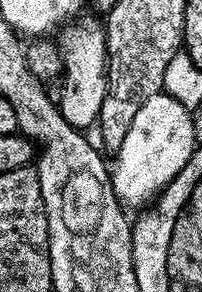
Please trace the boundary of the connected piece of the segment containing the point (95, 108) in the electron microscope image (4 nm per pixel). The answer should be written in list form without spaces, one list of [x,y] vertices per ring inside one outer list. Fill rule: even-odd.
[[[98,17],[81,18],[70,28],[61,32],[60,51],[64,53],[63,87],[59,107],[63,118],[72,128],[89,130],[98,123],[103,106],[103,98],[107,94],[107,53],[105,50],[105,29]]]

